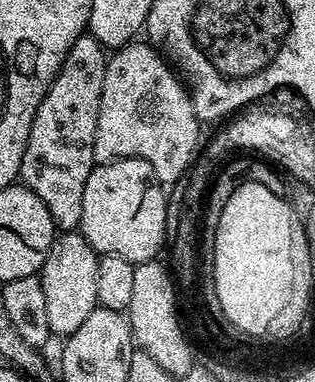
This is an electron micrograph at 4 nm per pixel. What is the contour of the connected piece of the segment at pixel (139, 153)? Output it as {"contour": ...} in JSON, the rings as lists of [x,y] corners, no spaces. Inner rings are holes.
{"contour":[[[139,42],[125,44],[107,60],[105,85],[101,89],[101,105],[97,117],[95,161],[100,164],[110,163],[112,159],[144,159],[149,161],[149,165],[153,165],[153,173],[159,182],[170,185],[179,178],[182,180],[197,159],[197,152],[201,147],[201,120],[193,109],[190,90],[181,82],[172,64],[150,42]]]}

